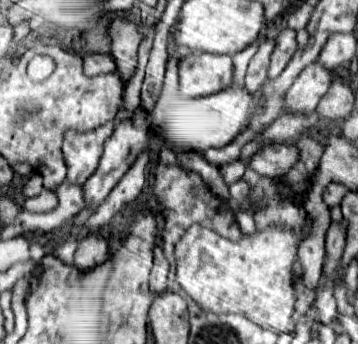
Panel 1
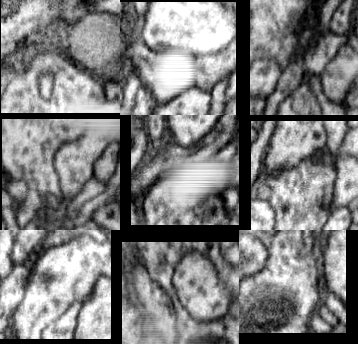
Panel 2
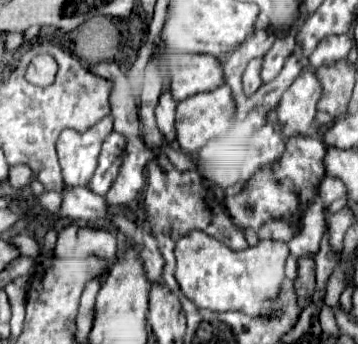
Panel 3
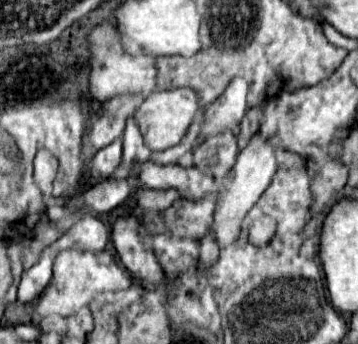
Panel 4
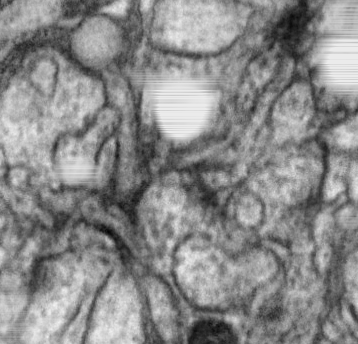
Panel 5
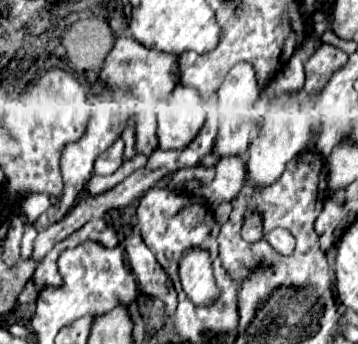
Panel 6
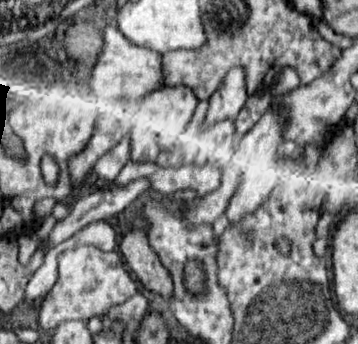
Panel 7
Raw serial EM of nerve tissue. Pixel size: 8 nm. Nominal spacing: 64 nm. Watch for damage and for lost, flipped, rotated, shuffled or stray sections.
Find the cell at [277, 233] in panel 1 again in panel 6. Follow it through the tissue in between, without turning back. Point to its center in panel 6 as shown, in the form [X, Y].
[196, 268]

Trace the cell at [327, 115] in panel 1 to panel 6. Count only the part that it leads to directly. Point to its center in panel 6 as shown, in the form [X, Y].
[327, 60]

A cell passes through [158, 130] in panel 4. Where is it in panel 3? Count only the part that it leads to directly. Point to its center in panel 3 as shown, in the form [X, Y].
[210, 116]

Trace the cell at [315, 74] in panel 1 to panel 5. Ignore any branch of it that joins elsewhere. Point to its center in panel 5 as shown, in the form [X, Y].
[294, 119]

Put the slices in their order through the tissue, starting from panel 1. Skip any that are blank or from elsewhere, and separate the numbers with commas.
1, 3, 5, 2, 6, 7, 4

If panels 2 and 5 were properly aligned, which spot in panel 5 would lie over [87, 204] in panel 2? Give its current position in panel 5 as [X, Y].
[85, 200]

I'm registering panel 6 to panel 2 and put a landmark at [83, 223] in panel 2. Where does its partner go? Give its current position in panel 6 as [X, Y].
[86, 219]

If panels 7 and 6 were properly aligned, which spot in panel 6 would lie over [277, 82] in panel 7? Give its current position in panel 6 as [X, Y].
[279, 84]

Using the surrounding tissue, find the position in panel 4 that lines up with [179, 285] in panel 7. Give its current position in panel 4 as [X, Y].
[172, 283]

